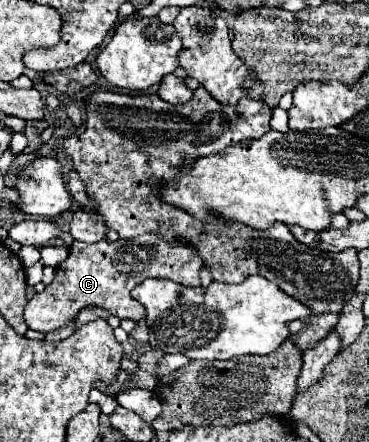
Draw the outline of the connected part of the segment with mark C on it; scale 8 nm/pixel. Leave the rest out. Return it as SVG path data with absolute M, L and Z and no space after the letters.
M144 233L134 239L118 239L116 243L104 239L98 243L82 243L74 241L70 247L70 255L56 267L56 277L50 285L44 287L42 293L36 293L26 309L24 319L30 329L48 333L70 325L76 315L84 307L100 307L112 313L118 319L144 319L143 305L134 301L130 291L142 283L146 277L170 279L184 287L200 285L200 269L202 261L198 253L186 243L168 243L164 237L154 233Z

